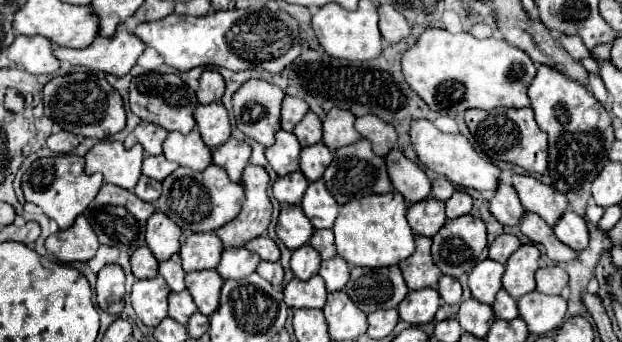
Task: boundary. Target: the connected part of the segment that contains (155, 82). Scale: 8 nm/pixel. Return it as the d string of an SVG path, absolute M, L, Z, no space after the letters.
M146 73L134 77L130 83L130 109L142 121L156 123L166 131L190 133L194 129L194 107L198 105L196 93L174 73Z

